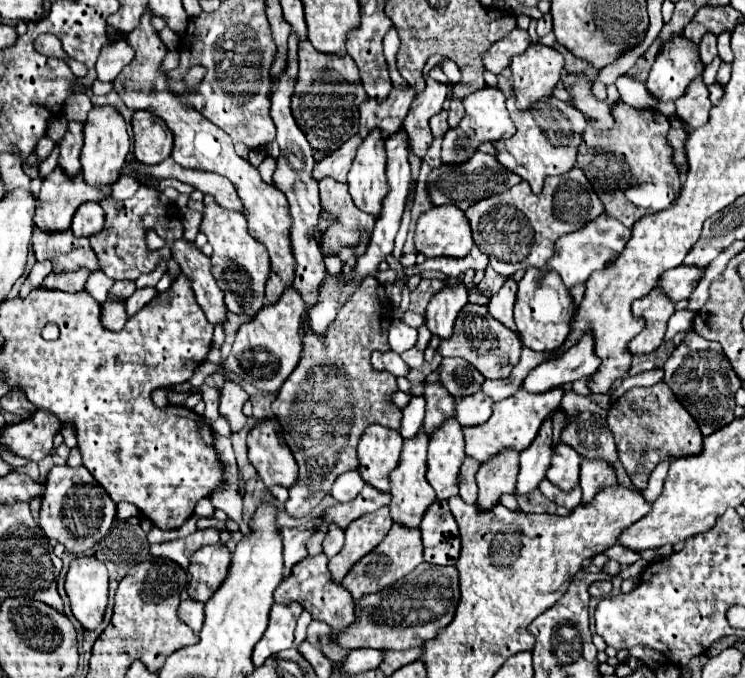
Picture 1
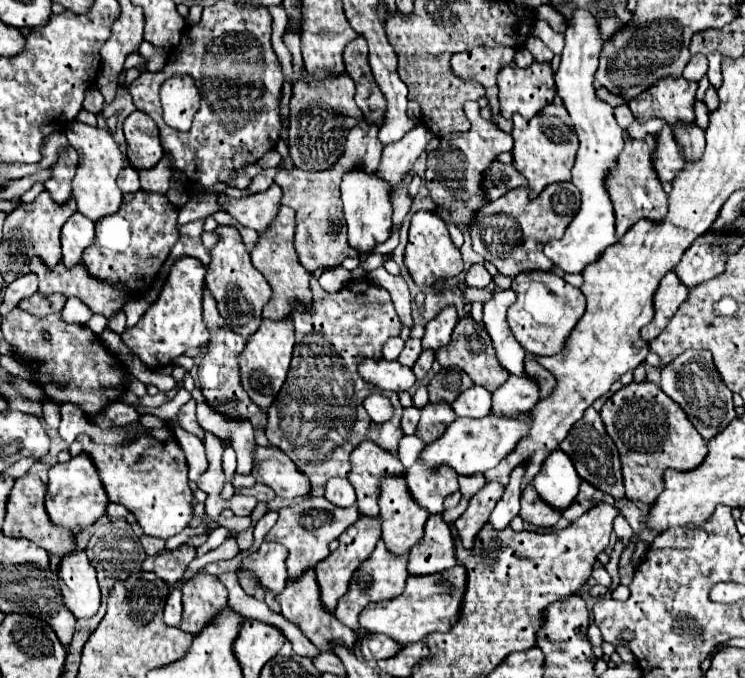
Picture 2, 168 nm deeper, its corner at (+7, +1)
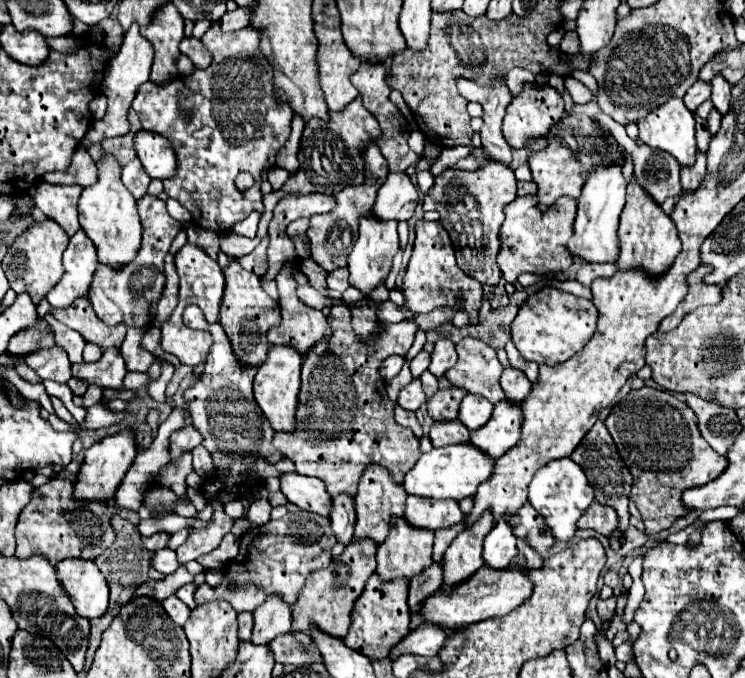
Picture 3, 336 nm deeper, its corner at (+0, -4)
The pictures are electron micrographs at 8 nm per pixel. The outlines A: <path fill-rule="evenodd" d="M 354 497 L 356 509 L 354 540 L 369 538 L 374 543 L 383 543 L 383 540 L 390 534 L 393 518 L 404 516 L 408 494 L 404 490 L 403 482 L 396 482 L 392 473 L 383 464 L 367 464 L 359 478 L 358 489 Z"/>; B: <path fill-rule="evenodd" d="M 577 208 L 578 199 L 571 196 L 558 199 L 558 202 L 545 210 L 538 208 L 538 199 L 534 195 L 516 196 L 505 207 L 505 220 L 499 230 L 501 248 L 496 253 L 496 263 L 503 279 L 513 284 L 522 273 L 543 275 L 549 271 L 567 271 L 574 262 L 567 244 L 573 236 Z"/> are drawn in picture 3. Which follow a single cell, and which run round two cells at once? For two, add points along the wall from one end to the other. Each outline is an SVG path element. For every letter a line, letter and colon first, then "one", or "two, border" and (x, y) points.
A: one
B: one

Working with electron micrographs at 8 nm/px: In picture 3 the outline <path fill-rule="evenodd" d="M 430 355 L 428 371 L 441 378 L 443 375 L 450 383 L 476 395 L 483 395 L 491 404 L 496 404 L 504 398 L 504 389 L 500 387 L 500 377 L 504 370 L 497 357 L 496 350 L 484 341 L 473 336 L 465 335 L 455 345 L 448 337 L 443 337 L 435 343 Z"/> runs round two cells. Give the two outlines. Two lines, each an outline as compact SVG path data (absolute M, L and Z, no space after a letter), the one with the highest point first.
M465 335L456 345L458 361L445 372L450 383L476 395L483 395L491 404L504 398L500 377L504 370L496 350L484 341Z
M448 337L439 339L434 346L433 353L430 355L428 371L435 375L435 377L441 378L448 369L456 365L458 353L455 343L451 339L448 339Z

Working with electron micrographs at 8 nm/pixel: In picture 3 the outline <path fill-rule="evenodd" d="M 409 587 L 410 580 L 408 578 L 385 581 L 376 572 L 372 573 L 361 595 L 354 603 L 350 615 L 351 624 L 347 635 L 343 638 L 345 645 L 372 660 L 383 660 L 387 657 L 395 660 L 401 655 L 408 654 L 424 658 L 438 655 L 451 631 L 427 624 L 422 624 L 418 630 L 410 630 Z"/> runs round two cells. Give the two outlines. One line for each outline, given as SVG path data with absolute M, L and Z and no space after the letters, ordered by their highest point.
M376 572L355 601L351 611L351 624L343 642L347 647L363 653L368 659L383 660L389 656L391 647L401 642L401 639L410 631L410 609L408 606L408 578L396 578L385 581Z
M422 624L418 630L410 630L407 635L391 647L389 658L398 659L401 655L419 655L431 658L438 655L439 650L444 647L450 630L435 625Z

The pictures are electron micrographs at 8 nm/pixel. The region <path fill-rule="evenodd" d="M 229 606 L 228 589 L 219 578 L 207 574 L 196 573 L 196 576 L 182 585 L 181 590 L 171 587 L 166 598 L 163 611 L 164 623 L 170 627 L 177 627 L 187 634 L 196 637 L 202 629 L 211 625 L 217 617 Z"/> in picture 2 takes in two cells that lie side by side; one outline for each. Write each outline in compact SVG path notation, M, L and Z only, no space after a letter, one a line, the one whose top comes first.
M196 573L181 592L183 612L177 628L193 637L229 606L228 589L216 576Z
M173 587L169 589L163 611L164 623L167 624L167 626L177 627L180 624L183 612L181 597L182 592L180 589Z

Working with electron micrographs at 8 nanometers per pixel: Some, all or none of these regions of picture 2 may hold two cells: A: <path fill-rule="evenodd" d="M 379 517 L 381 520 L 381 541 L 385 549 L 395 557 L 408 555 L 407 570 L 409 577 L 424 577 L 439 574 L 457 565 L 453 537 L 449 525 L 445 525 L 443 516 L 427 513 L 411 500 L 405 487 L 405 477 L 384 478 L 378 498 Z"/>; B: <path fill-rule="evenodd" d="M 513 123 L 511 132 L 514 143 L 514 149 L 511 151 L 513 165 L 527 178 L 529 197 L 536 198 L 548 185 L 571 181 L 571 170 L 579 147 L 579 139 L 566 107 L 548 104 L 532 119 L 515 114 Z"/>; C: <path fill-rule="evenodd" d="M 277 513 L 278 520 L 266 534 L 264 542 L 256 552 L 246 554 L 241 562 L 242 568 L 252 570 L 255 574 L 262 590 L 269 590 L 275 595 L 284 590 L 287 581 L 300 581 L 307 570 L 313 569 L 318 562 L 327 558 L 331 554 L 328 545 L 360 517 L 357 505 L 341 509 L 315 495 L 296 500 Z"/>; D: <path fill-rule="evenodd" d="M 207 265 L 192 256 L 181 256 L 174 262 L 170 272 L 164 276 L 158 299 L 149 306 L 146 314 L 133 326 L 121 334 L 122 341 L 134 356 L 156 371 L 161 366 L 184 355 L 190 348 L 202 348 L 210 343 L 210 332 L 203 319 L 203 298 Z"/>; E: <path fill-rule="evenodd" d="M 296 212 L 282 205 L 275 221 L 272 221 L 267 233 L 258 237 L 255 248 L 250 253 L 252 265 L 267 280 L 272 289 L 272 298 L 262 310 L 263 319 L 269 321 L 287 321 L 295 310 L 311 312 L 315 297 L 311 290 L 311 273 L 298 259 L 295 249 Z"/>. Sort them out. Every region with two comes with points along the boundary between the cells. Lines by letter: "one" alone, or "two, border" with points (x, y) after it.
A: two, border (430, 514), (423, 527), (423, 536), (411, 548), (408, 554)
B: one
C: two, border (264, 541), (276, 541), (286, 550), (284, 565), (288, 580)
D: one
E: one

